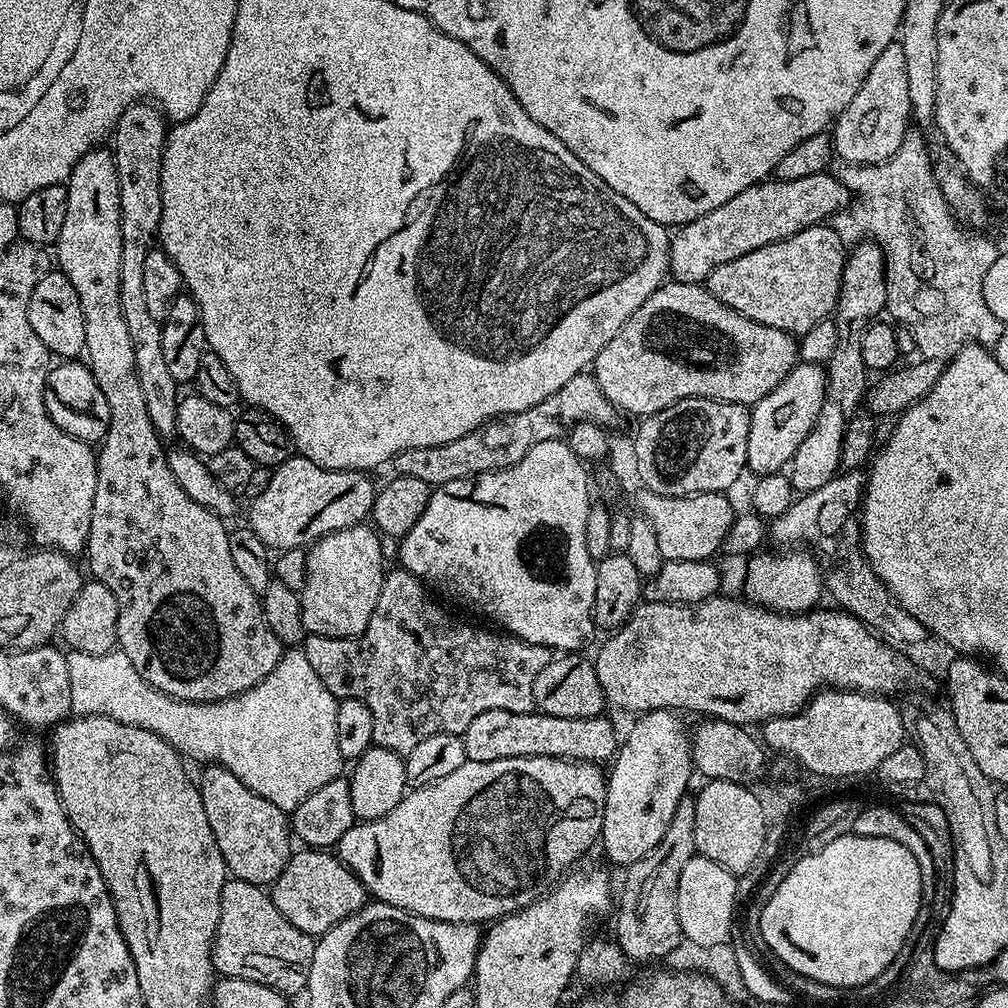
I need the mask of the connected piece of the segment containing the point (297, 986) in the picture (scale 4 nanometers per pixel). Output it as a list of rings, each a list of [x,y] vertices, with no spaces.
[[[229,878],[222,886],[218,930],[212,943],[212,967],[221,977],[262,982],[285,994],[303,993],[315,949],[316,940],[289,922],[261,885]]]

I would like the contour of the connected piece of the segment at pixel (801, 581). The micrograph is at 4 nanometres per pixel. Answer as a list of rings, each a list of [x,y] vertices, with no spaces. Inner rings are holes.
[[[784,550],[782,554],[760,552],[747,561],[744,578],[745,597],[760,607],[781,612],[811,611],[824,592],[824,578],[815,560],[806,550]]]

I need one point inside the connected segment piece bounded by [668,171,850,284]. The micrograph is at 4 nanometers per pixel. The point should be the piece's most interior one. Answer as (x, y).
(771, 211)

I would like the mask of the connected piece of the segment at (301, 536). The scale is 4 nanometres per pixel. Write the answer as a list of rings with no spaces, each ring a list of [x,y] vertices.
[[[293,454],[286,462],[271,469],[269,476],[272,477],[265,482],[264,489],[253,498],[252,509],[249,510],[246,520],[247,527],[252,528],[258,538],[262,538],[269,550],[307,549],[331,532],[352,528],[355,524],[364,524],[372,515],[378,488],[377,485],[372,485],[368,472],[335,472],[310,462],[304,456]]]

